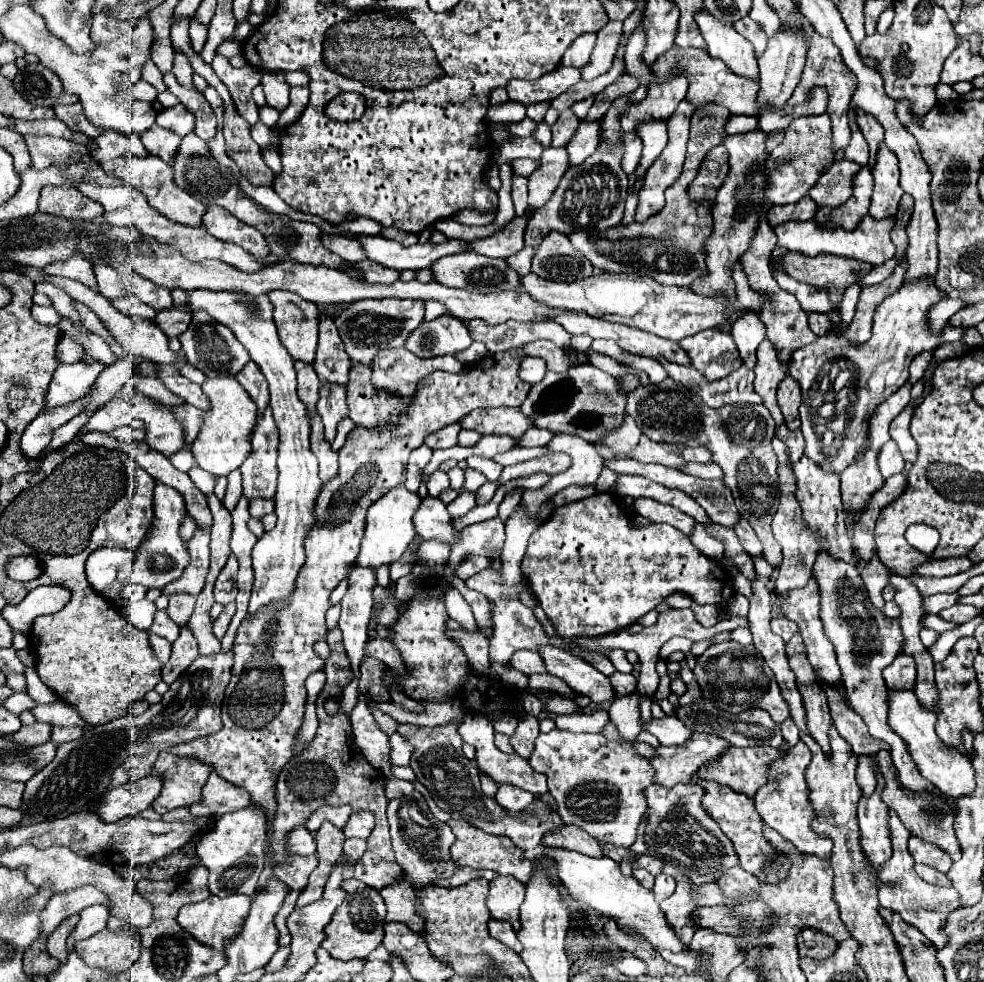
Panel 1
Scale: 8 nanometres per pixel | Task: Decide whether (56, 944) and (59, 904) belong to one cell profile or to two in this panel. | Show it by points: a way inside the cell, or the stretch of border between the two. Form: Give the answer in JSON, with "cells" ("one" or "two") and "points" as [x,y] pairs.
{"cells":"two","points":[[45,941],[47,940],[47,937],[66,918],[69,918],[73,915],[79,915]]}

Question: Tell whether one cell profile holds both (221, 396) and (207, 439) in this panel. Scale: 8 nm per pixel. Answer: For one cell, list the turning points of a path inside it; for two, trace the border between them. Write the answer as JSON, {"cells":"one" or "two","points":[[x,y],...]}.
{"cells":"one","points":[[215,417]]}

